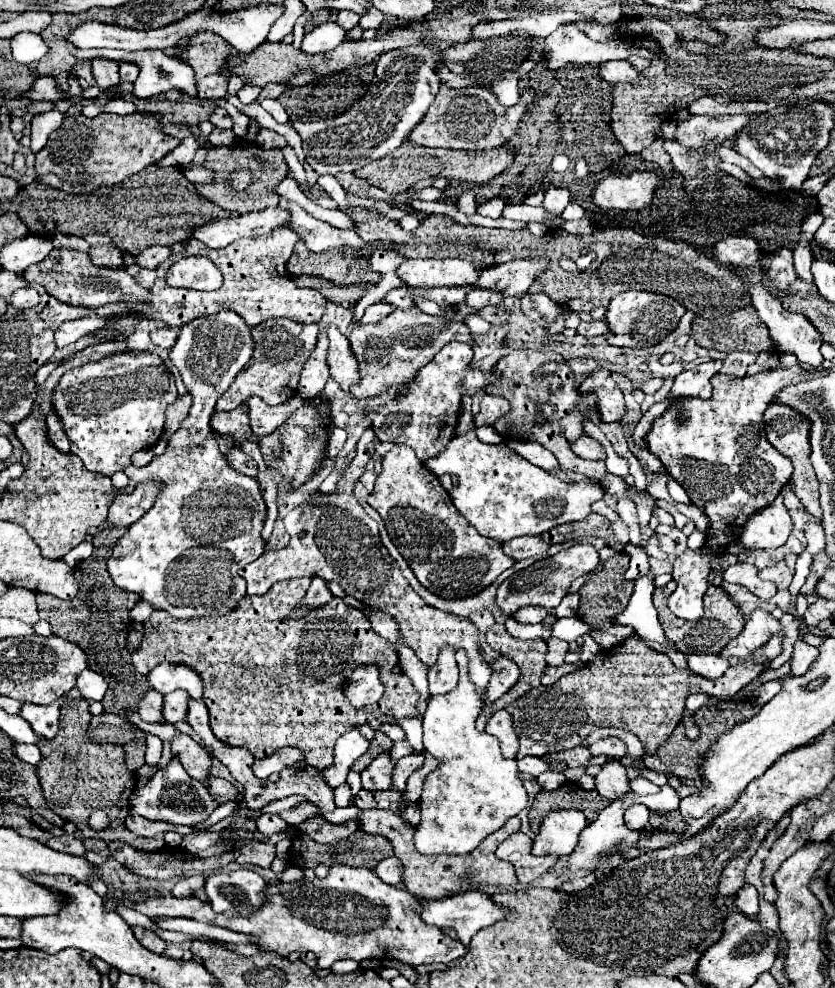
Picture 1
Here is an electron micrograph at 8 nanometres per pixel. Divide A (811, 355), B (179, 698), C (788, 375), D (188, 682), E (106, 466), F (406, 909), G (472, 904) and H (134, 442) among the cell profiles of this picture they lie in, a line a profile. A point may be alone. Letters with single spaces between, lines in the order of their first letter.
A
B
C
D
E H
F
G

